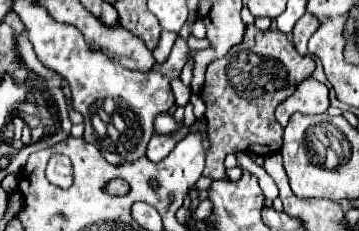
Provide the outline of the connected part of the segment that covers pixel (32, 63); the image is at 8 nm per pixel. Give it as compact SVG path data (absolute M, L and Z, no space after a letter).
M24 30L22 34L17 38L18 44L20 46L20 52L26 65L36 74L45 77L59 77L61 76L50 69L47 69L37 58L33 46L28 38L28 30Z

